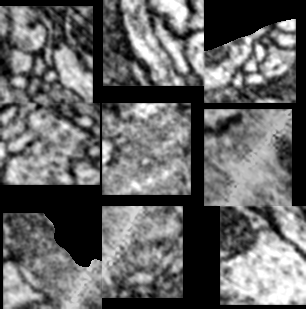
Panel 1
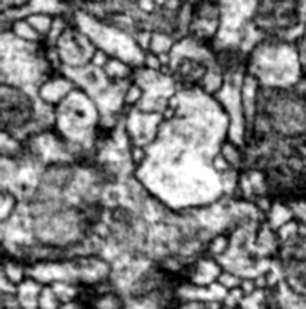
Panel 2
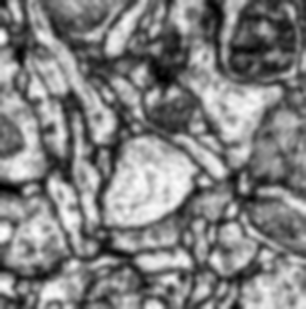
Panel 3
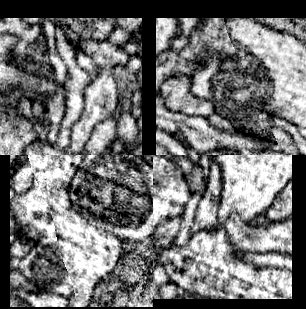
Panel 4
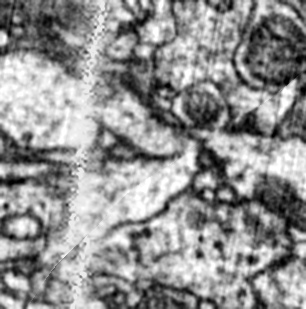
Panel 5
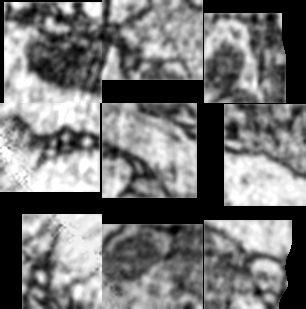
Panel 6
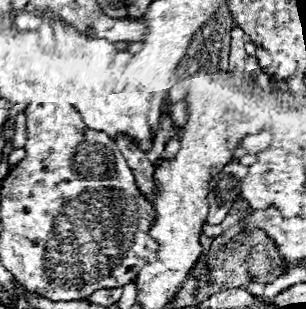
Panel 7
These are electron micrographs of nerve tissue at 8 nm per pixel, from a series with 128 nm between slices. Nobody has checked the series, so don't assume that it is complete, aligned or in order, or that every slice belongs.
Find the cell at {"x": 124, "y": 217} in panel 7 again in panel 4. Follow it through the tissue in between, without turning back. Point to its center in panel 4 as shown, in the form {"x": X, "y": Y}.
{"x": 205, "y": 264}

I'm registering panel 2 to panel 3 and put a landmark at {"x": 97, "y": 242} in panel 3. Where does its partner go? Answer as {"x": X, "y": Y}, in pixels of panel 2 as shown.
{"x": 117, "y": 224}

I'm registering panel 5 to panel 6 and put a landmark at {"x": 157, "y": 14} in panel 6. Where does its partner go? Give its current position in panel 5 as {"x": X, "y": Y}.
{"x": 182, "y": 36}

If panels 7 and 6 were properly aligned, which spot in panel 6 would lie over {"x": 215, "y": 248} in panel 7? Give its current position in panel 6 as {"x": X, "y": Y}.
{"x": 260, "y": 139}

